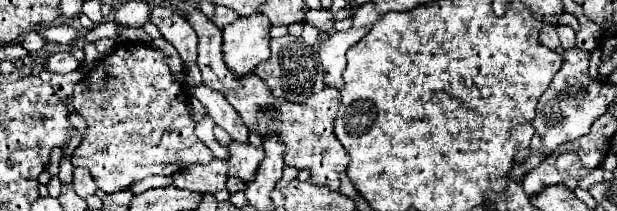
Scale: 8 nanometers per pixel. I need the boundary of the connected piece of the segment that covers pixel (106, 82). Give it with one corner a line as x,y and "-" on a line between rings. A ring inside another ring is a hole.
123,42
111,54
103,56
81,82
75,84
73,108
87,120
87,136
75,148
71,164
89,168
97,186
111,194
129,188
133,182
153,174
171,176
191,164
209,164
213,160
211,150
195,136
195,120
189,110
189,90
181,84
169,68
169,58
141,42

